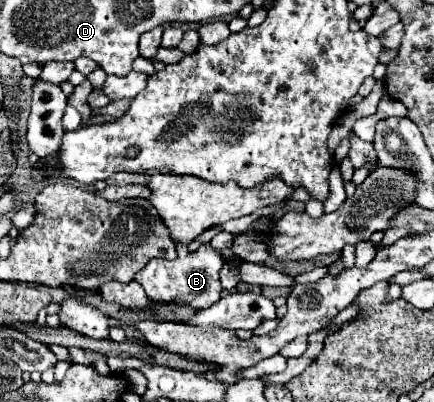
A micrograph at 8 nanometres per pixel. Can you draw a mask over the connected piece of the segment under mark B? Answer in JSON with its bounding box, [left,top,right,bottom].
[136,244,224,310]

